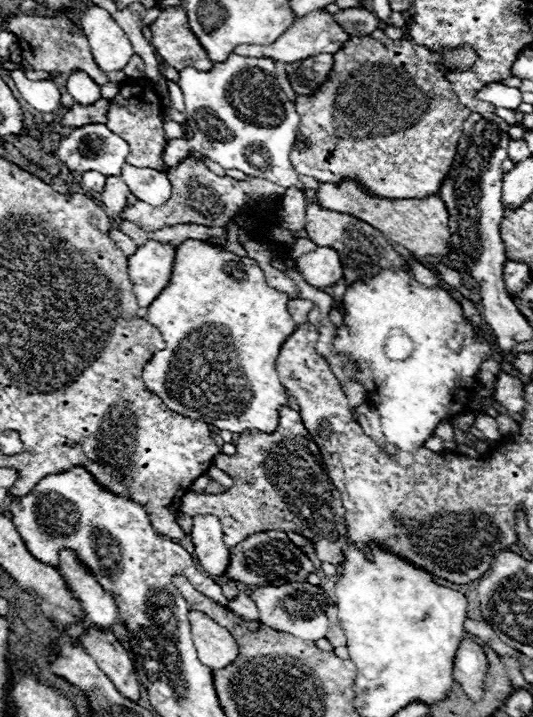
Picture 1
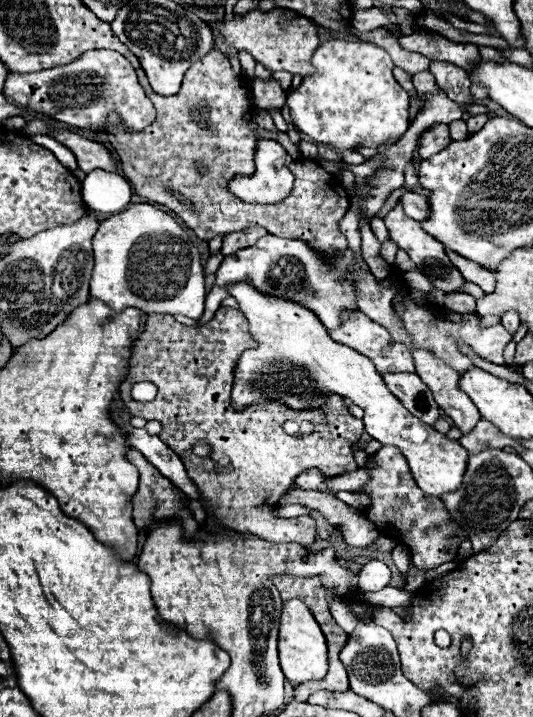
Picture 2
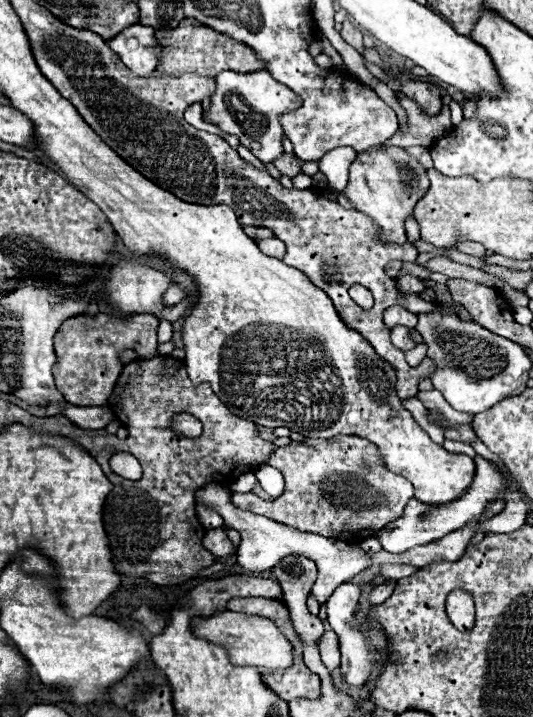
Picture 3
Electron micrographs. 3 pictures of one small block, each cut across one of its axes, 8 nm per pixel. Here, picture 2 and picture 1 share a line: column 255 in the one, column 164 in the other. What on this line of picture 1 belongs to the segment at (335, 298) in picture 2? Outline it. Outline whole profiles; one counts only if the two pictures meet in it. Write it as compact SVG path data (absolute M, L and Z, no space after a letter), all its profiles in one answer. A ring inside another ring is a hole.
M148 240L128 258L128 276L134 284L134 294L138 306L148 308L150 302L164 290L170 282L174 262L174 248Z

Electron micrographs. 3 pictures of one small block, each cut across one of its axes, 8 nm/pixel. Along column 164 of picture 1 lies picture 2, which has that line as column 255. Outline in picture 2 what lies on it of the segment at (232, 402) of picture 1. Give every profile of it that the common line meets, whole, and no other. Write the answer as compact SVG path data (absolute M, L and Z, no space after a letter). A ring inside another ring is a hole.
M246 280L228 284L226 290L238 300L240 310L248 320L250 334L258 342L256 348L246 350L236 362L230 400L234 410L276 400L302 412L320 408L328 394L338 394L342 398L350 398L364 410L364 430L374 440L400 448L420 490L430 496L440 496L456 490L458 484L462 484L468 462L466 448L454 440L448 440L432 426L422 424L422 420L416 416L410 416L410 412L402 408L402 402L390 396L390 390L376 372L374 364L356 350L330 340L326 328L318 316L314 316L314 312L298 302L266 296Z

